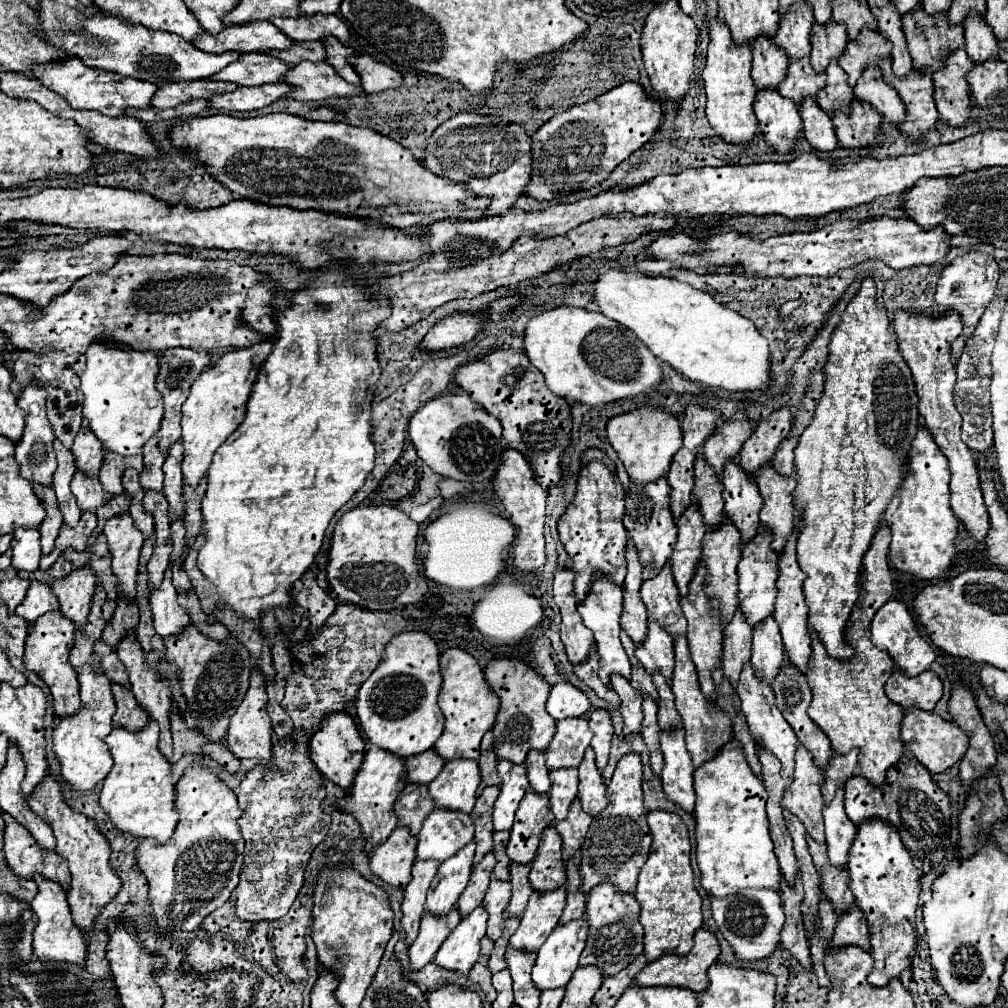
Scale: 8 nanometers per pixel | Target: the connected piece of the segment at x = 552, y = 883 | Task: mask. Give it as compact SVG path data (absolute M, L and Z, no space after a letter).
M546 827L536 851L536 857L530 867L530 887L534 891L546 893L560 889L566 883L566 871L560 857L560 845L562 839L558 837L558 831L554 827Z

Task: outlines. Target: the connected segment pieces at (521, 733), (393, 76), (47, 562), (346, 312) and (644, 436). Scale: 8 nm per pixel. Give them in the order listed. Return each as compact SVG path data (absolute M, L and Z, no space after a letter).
M512 659L490 661L484 669L486 683L500 699L500 711L494 723L494 753L498 759L506 759L514 765L524 763L530 749L546 751L556 729L556 721L546 711L546 699L550 695L550 685L534 673L526 663Z
M356 55L350 59L350 63L358 71L358 75L362 79L362 89L366 93L380 93L386 89L398 89L404 83L404 77L398 71L374 61L368 55Z
M82 513L82 519L74 529L64 525L60 529L56 549L50 553L50 558L42 557L40 559L39 569L43 571L49 569L55 563L54 559L58 558L58 555L68 547L72 547L76 551L84 551L86 543L88 543L88 537L92 535L94 527L96 527L96 515L94 513Z
M326 273L326 275L314 279L312 283L308 283L304 289L300 289L294 295L290 309L282 311L276 317L278 337L276 337L272 353L268 355L264 367L260 369L256 385L252 387L252 395L246 405L246 417L244 417L242 425L228 437L228 441L222 443L220 449L214 453L214 461L206 475L208 487L202 497L202 517L204 517L206 541L198 551L198 569L214 585L214 591L218 593L220 601L228 609L232 609L234 613L240 613L242 617L250 619L256 625L268 607L286 609L290 605L292 587L314 563L314 557L322 547L322 539L324 539L330 519L364 485L368 471L374 467L376 449L374 449L374 443L370 441L370 405L372 405L374 385L380 377L380 365L376 361L374 329L390 315L390 307L386 305L386 297L376 297L376 295L372 295L372 291L368 291L364 287L366 287L366 283L362 283L360 277L350 277L348 273Z
M640 407L636 411L612 417L606 425L606 435L620 461L626 467L630 483L646 485L664 477L670 469L674 453L682 447L682 431L676 417L654 407Z

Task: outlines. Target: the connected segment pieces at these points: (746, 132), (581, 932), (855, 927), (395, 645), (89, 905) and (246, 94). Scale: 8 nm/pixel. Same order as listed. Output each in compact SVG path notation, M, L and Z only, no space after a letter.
M710 19L710 45L708 45L708 59L706 67L702 71L704 91L706 91L706 117L712 125L712 129L732 145L750 147L756 129L758 119L754 115L754 97L756 87L750 77L750 63L752 63L752 49L750 45L734 45L730 41L730 31L726 29L722 19Z
M586 917L568 925L558 925L536 955L532 981L538 991L566 987L572 979L580 953L586 945L588 921Z
M856 905L848 913L840 915L838 929L834 931L834 937L832 937L834 949L844 949L850 945L870 951L870 935L866 927L866 917Z
M404 631L384 649L374 673L362 683L356 697L358 721L372 745L398 757L410 757L434 747L444 729L444 715L436 703L442 685L438 647L428 633Z
M52 775L44 777L44 783L34 791L34 797L30 799L30 809L52 827L52 833L56 837L56 853L68 861L68 869L72 875L72 889L68 893L68 903L72 911L74 925L82 931L94 931L94 919L102 911L104 905L108 905L120 891L120 879L110 867L110 845L102 833L98 833L98 827L82 813L72 811L60 795L60 785L54 781Z
M240 87L232 93L224 93L224 95L214 95L210 97L210 105L214 105L214 109L222 109L222 111L252 111L252 109L260 109L264 105L268 105L266 99L266 91L268 87Z

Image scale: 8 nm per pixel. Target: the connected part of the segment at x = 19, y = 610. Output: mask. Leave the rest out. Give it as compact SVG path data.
M32 581L28 595L26 595L26 601L22 601L16 607L16 615L26 619L30 625L34 625L36 619L42 617L44 613L58 611L58 609L60 609L60 605L58 605L58 599L54 597L50 585L42 585L38 581Z

